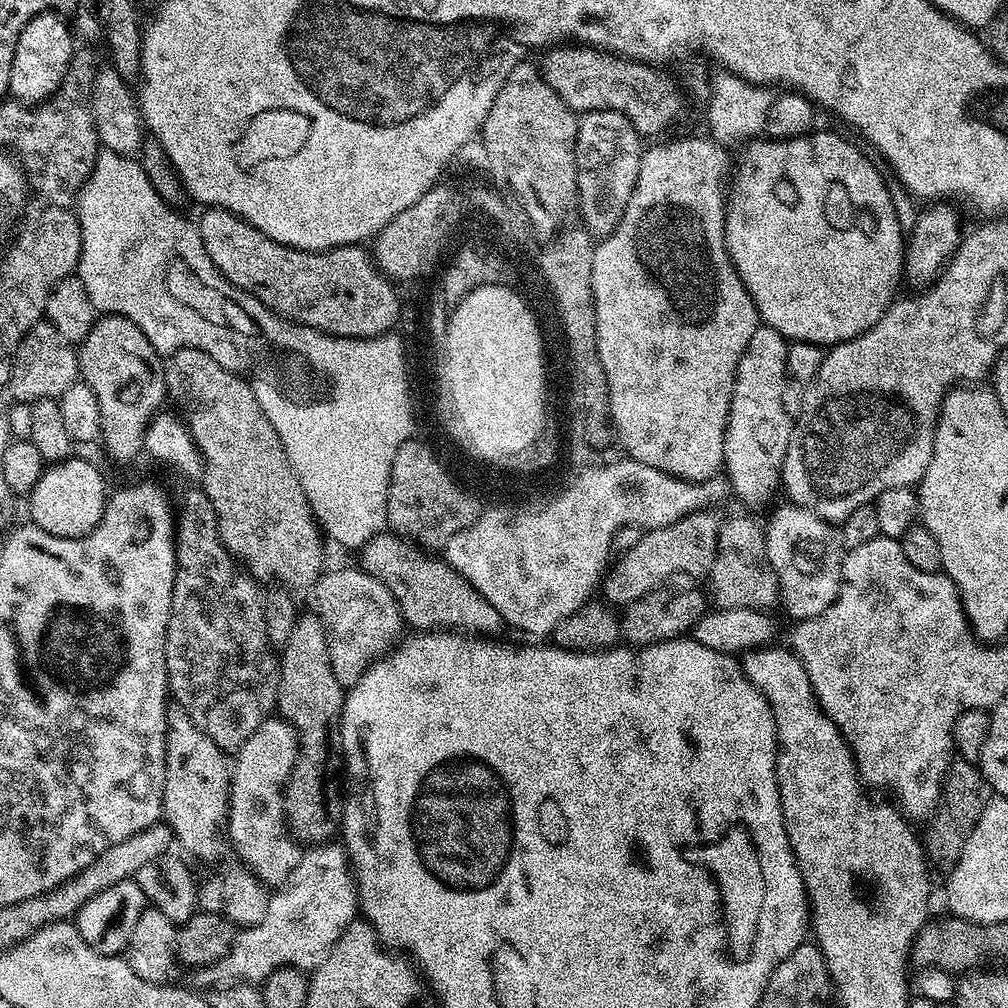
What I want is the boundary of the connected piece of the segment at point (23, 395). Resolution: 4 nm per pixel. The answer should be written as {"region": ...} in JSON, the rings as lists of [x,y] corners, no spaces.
{"region":[[[41,322],[33,326],[22,338],[16,355],[12,357],[12,373],[6,385],[6,391],[18,404],[33,404],[42,398],[59,400],[65,390],[77,383],[80,362],[78,352],[73,345],[67,344],[54,330],[54,326]]]}

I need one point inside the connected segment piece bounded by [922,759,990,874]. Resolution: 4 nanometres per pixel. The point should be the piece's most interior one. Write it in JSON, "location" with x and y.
{"location":[964,794]}

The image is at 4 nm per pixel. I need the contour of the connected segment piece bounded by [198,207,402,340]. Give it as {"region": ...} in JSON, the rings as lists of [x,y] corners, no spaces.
{"region":[[[205,207],[198,219],[202,246],[206,246],[206,254],[210,262],[236,288],[248,292],[258,302],[262,302],[271,312],[294,324],[304,324],[308,328],[316,328],[331,336],[349,336],[365,340],[371,336],[382,336],[397,327],[402,303],[396,297],[393,281],[389,280],[376,266],[371,251],[359,244],[347,244],[341,248],[327,248],[324,252],[307,252],[301,248],[291,248],[285,244],[274,242],[262,230],[250,226],[241,216],[236,216],[224,208]]]}

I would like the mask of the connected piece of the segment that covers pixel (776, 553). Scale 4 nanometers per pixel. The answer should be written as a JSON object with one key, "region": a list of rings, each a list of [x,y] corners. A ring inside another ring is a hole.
{"region":[[[784,502],[781,508],[771,509],[772,517],[764,528],[764,541],[766,542],[766,554],[774,574],[778,578],[780,587],[780,600],[784,604],[784,612],[788,616],[793,616],[793,621],[809,620],[826,606],[834,602],[834,598],[840,592],[840,562],[842,559],[842,545],[837,529],[828,521],[818,518],[808,508],[801,508],[800,505],[791,502]]]}

